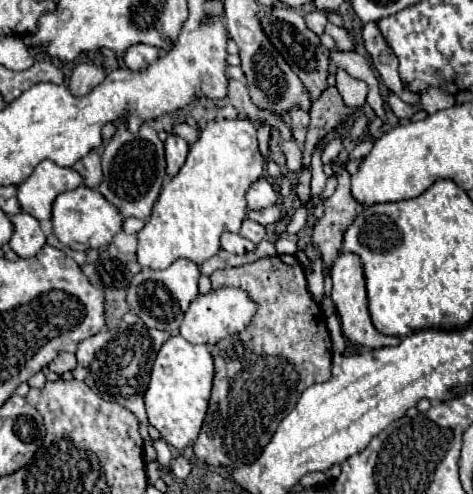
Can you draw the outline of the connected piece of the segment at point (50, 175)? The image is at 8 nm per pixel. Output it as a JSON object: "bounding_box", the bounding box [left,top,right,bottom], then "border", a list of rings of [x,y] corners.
{"bounding_box":[17,160,83,220],"border":[[[43,160],[33,174],[17,186],[17,198],[21,210],[33,214],[37,220],[51,218],[53,200],[67,190],[75,190],[83,184],[83,178],[73,168],[61,168],[51,160]]]}

